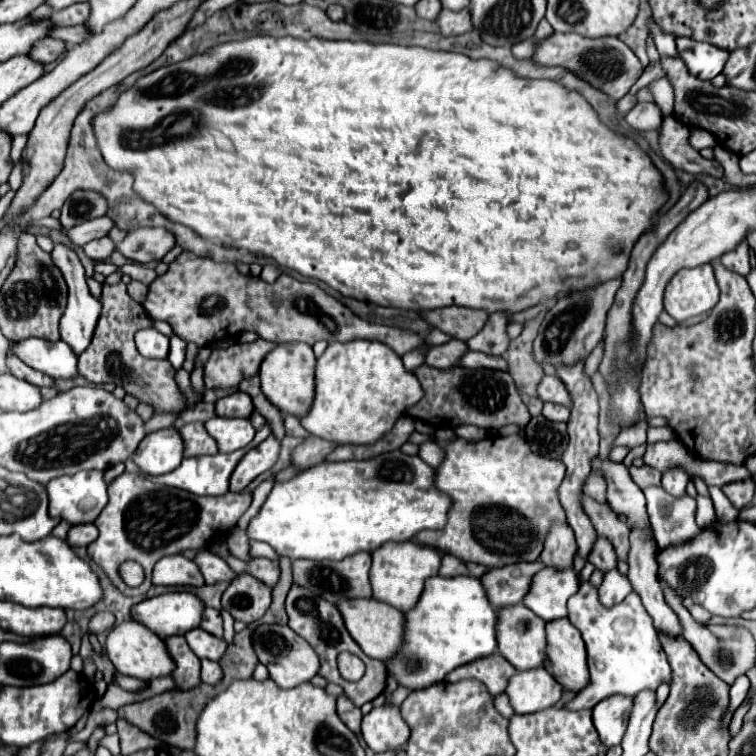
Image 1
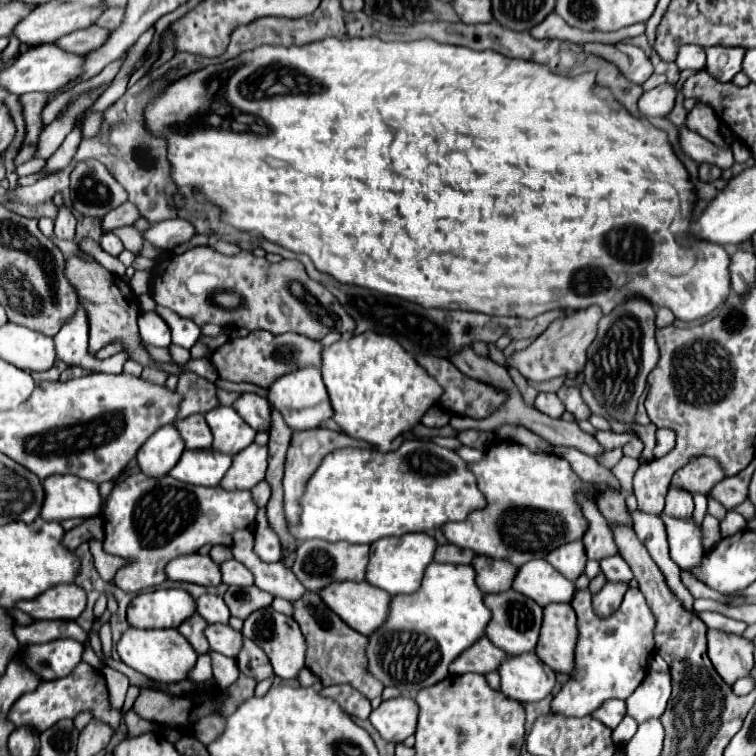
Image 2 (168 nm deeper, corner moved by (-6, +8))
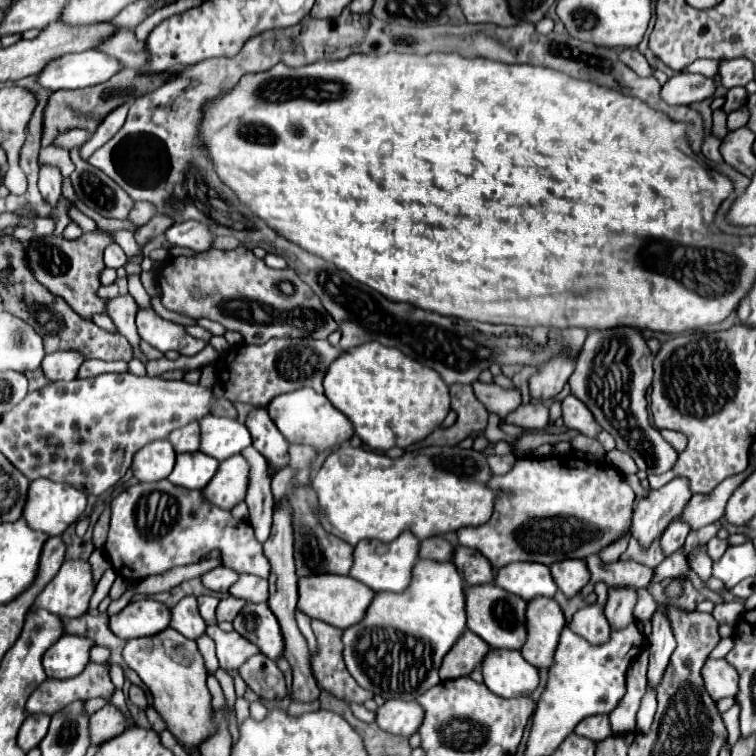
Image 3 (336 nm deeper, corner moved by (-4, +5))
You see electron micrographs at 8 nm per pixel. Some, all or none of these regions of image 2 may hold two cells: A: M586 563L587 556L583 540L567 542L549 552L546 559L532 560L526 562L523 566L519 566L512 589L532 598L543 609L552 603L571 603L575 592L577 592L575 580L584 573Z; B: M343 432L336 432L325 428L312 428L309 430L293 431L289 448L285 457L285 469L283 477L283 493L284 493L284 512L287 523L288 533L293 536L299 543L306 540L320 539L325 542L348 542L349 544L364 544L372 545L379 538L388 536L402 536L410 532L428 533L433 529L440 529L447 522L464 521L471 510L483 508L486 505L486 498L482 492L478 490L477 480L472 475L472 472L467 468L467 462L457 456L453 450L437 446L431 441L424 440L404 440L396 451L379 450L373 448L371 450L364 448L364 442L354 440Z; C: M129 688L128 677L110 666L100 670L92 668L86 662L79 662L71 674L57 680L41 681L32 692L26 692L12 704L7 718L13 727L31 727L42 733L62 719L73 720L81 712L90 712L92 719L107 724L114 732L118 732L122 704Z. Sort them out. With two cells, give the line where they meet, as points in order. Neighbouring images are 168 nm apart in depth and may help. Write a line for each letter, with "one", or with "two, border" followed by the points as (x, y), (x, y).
A: two, border (545, 560), (565, 577), (574, 581)
B: two, border (361, 449), (341, 447), (331, 451), (320, 462), (299, 497), (298, 520), (287, 525)
C: two, border (101, 671), (108, 690), (108, 705), (111, 708), (119, 709)

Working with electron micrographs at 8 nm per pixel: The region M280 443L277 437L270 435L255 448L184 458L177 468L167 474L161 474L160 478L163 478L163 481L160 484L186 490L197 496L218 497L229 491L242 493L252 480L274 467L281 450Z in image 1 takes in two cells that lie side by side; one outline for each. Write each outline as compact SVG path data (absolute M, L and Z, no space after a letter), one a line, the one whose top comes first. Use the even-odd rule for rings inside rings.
M270 435L255 448L248 448L230 476L229 491L242 493L252 480L272 469L278 461L280 443L277 437Z
M247 449L184 458L177 468L161 474L160 484L197 496L218 497L229 492L230 476Z

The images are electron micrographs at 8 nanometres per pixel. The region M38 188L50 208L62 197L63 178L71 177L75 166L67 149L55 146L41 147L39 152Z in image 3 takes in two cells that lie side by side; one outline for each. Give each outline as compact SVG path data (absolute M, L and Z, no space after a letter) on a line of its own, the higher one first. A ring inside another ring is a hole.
M55 146L41 147L39 152L40 163L50 164L60 168L63 178L71 177L75 166L67 149Z
M39 164L38 188L42 198L49 203L50 208L56 206L62 197L63 175L60 168L50 164Z

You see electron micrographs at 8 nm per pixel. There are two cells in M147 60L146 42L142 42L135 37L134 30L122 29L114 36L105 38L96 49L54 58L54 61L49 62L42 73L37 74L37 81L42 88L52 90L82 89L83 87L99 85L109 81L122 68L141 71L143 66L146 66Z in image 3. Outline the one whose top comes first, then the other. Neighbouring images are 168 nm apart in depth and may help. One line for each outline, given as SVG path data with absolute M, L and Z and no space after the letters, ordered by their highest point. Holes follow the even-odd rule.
M122 29L114 36L109 36L96 47L107 56L116 57L123 68L141 71L148 60L146 42L135 37L134 30Z
M91 49L54 58L37 74L37 81L42 88L52 90L82 89L109 81L122 68L116 57Z

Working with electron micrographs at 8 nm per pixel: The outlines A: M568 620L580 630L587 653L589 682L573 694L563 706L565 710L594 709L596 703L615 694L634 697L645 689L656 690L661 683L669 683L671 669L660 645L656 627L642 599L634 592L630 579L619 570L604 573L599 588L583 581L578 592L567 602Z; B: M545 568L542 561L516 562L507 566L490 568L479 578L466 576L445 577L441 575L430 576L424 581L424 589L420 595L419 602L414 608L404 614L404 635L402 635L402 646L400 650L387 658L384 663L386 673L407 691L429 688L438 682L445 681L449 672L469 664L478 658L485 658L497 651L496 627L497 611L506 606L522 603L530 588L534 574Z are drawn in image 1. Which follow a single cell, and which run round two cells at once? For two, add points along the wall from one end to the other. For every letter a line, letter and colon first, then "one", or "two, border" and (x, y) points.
A: two, border (597, 589), (598, 601), (606, 607), (611, 607), (618, 603), (630, 591), (633, 591)
B: two, border (479, 579), (489, 603), (497, 610)

